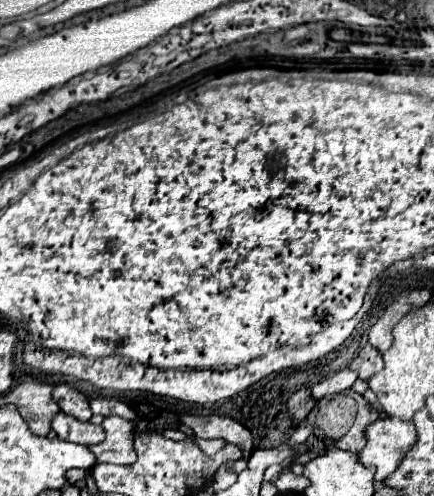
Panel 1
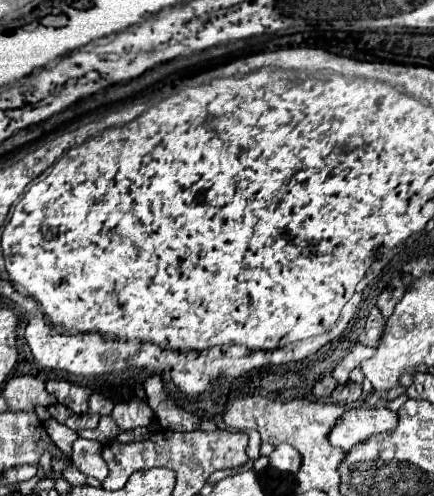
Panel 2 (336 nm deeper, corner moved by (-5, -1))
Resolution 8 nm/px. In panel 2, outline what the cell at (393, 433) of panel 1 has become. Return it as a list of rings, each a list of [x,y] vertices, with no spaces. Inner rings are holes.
[[[361,408],[347,410],[343,420],[333,426],[329,442],[343,452],[349,452],[355,444],[371,440],[371,436],[387,434],[397,426],[397,412],[389,408]]]

